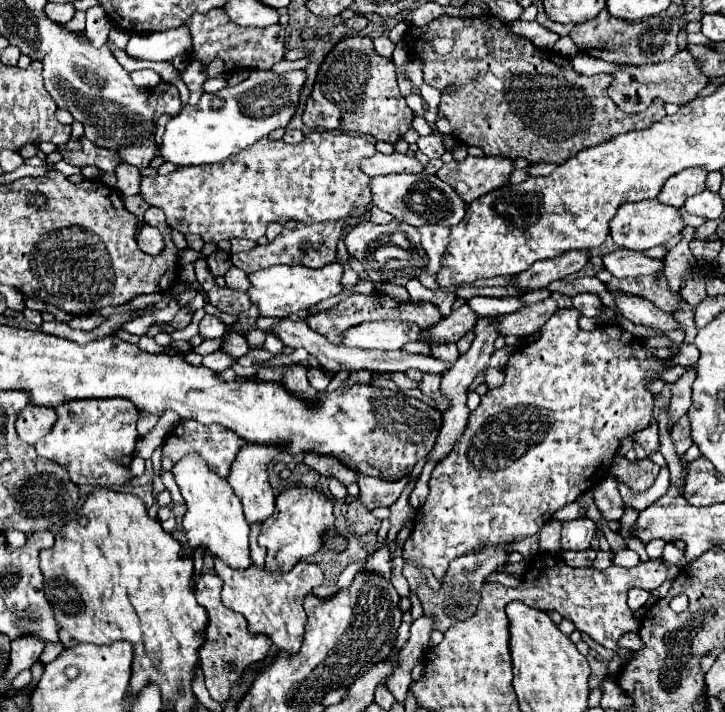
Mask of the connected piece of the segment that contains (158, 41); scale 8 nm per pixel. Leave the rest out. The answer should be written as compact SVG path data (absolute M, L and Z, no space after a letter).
M187 25L177 29L133 35L127 43L127 55L149 61L171 61L173 57L189 57L191 53L191 31Z

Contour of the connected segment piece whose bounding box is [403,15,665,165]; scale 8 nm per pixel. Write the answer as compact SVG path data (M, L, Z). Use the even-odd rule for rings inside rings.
M441 15L433 25L409 27L403 41L409 51L413 49L421 57L425 83L439 91L447 85L461 87L457 93L441 93L439 113L451 123L455 139L479 147L485 155L523 157L531 165L563 165L585 147L605 143L627 131L645 129L665 117L665 101L661 99L639 115L609 111L607 87L611 75L587 77L577 73L569 57L535 47L493 15ZM485 41L489 41L489 51L485 51Z

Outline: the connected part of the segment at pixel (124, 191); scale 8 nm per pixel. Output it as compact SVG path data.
M123 163L115 169L117 173L117 189L121 195L137 195L139 193L139 183L141 183L141 173L137 167Z

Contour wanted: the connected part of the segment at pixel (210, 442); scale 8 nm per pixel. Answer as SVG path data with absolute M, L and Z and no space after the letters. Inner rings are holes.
M181 421L181 423L173 429L173 433L167 437L167 441L165 441L165 445L163 445L161 457L167 457L167 459L171 459L173 463L177 463L177 461L181 461L185 455L189 455L189 453L199 453L199 455L205 459L205 463L209 465L209 469L211 469L213 473L217 473L219 477L225 479L225 477L229 475L229 469L231 469L231 465L233 465L237 453L241 451L243 443L245 443L245 441L243 441L239 435L235 435L235 433L229 431L229 429L225 429L223 425L201 425L201 423L197 423L197 421Z

